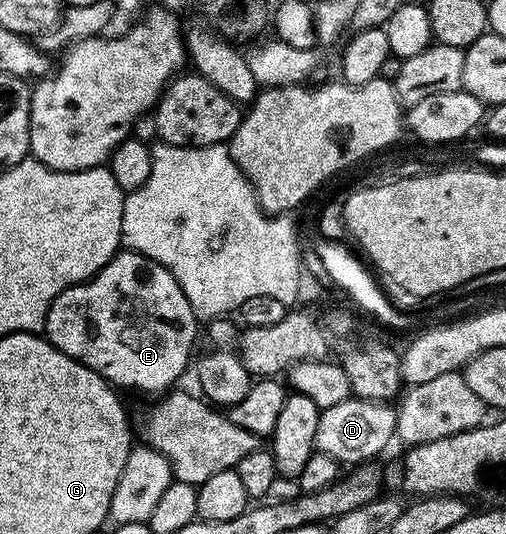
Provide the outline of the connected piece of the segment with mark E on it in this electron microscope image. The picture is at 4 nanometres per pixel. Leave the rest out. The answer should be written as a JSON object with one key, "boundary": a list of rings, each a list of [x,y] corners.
{"boundary":[[[124,248],[94,277],[66,288],[56,297],[48,309],[43,333],[57,350],[76,359],[95,374],[102,375],[104,381],[113,387],[121,391],[141,390],[144,394],[160,396],[179,383],[176,381],[183,376],[188,361],[189,366],[193,361],[196,325],[196,311],[190,300],[186,300],[182,288],[178,288],[178,280],[174,280],[174,276],[162,268],[162,264]]]}

